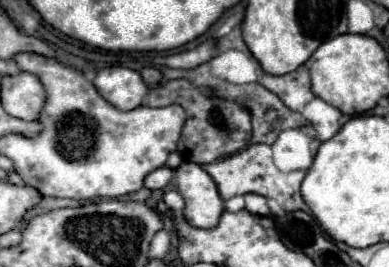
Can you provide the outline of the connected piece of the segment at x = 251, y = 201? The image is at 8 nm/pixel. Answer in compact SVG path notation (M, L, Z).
M250 193L250 195L246 195L244 199L246 199L246 209L248 209L250 213L266 215L266 217L272 215L272 213L270 213L270 207L268 207L268 201L266 201L262 195L254 195L254 193Z

